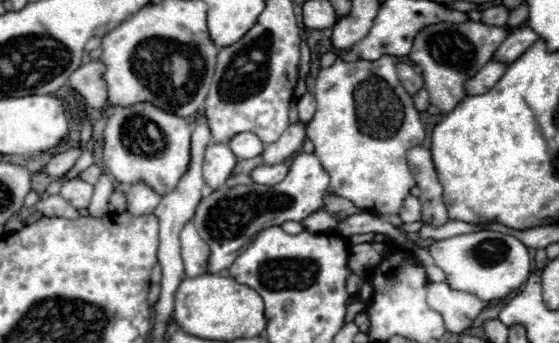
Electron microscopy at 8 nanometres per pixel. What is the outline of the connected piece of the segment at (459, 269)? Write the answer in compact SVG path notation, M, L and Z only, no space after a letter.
M481 230L439 240L433 242L427 250L431 252L435 264L447 274L447 282L451 288L475 294L477 298L487 302L501 300L519 290L531 274L529 250L515 236L495 230Z

